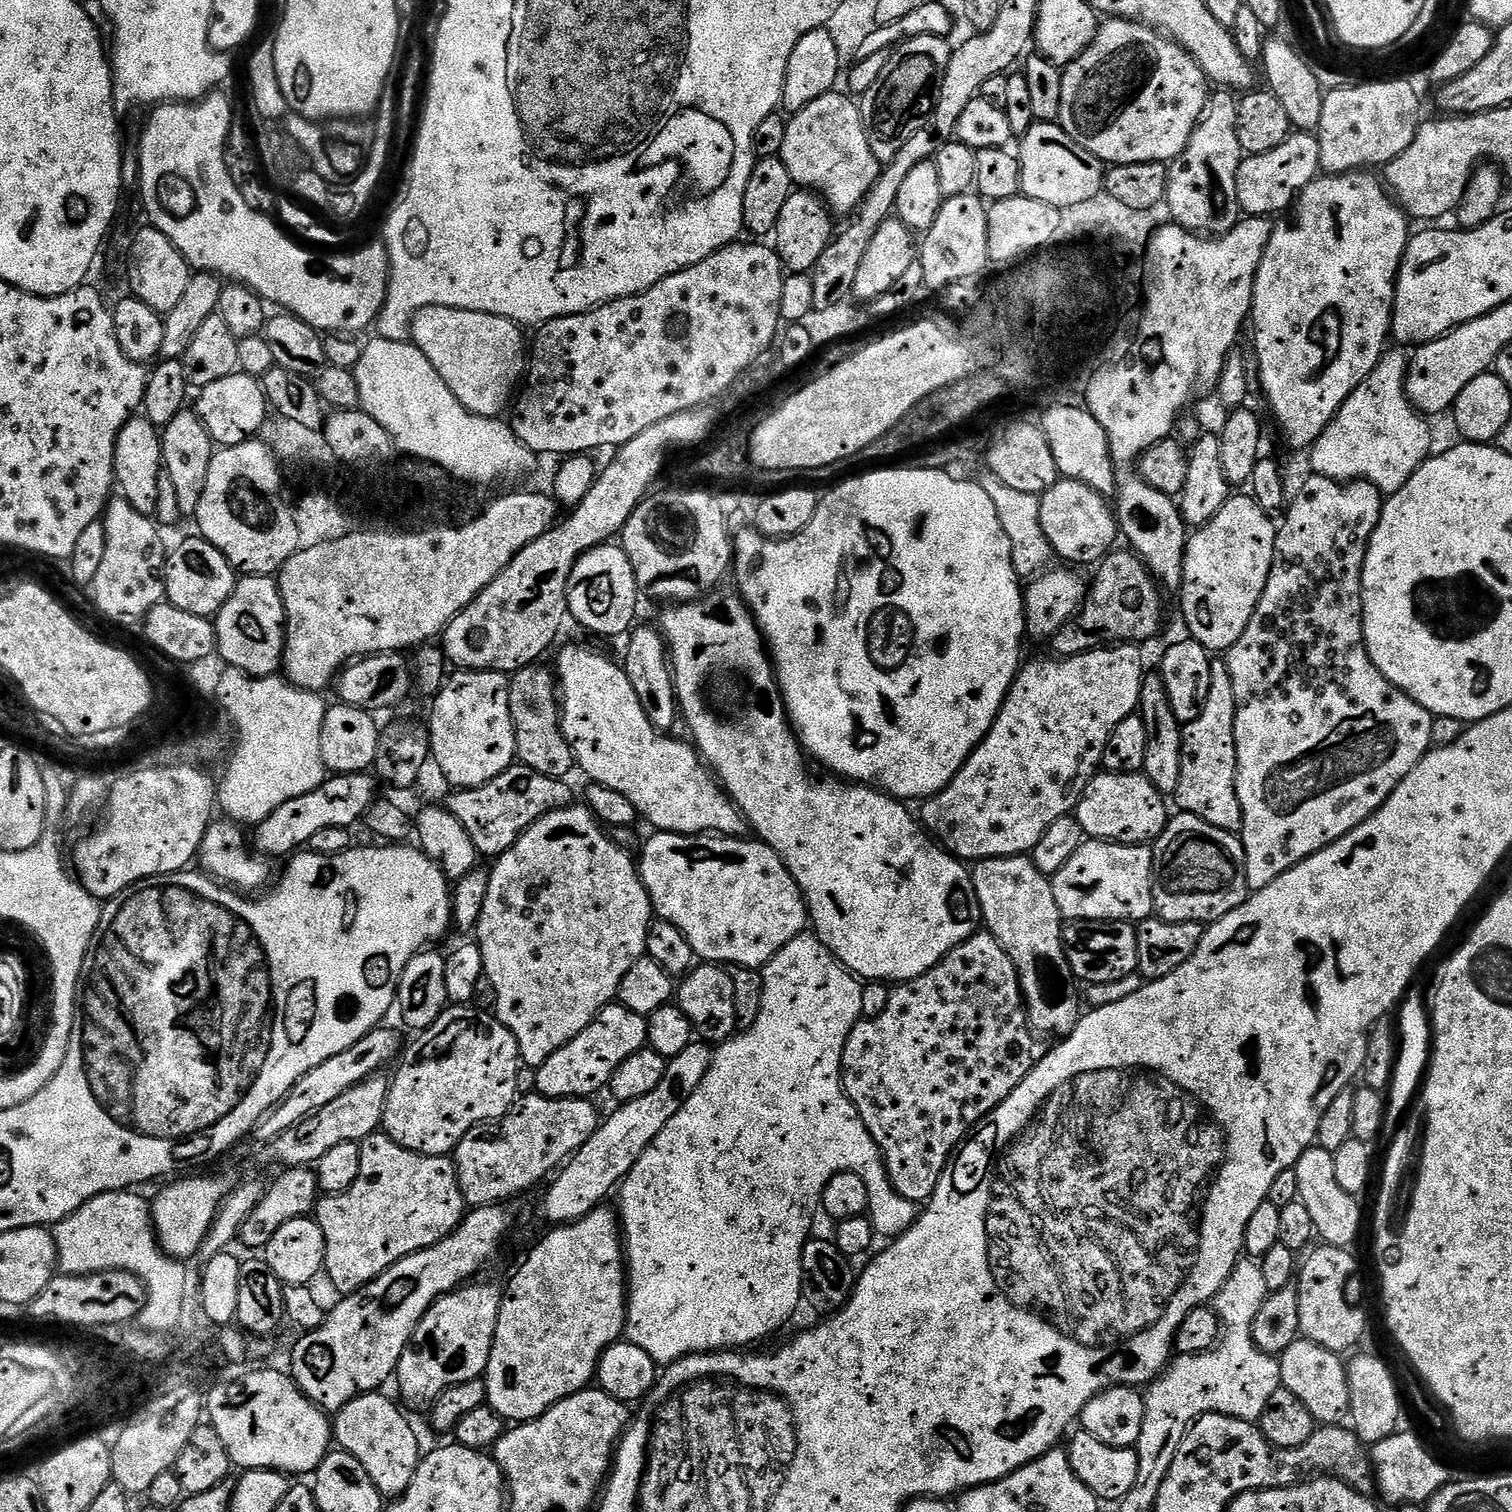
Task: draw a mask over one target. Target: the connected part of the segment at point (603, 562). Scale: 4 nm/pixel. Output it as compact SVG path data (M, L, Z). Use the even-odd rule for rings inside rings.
M609 542L600 545L599 548L591 548L586 555L581 556L576 561L574 570L568 579L568 611L571 619L577 620L588 632L593 632L596 636L620 636L633 627L632 619L636 616L636 591L638 585L634 566L630 566L630 558L624 552L623 547Z

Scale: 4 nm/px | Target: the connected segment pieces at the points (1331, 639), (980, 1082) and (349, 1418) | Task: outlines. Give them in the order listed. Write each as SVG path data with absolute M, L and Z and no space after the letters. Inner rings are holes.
M1309 475L1309 480L1301 486L1300 489L1295 489L1294 495L1291 497L1290 503L1282 517L1282 523L1276 530L1276 545L1274 546L1274 562L1270 570L1270 578L1266 582L1266 590L1262 594L1262 598L1258 602L1258 606L1254 610L1254 618L1250 618L1250 626L1246 626L1246 630L1242 634L1242 638L1238 638L1238 642L1234 642L1234 646L1228 649L1226 653L1226 663L1228 665L1228 673L1230 674L1230 682L1234 682L1234 702L1236 703L1236 717L1234 718L1234 742L1236 743L1236 789L1238 790L1238 802L1242 806L1242 826L1239 830L1239 837L1244 843L1244 865L1246 866L1246 882L1248 883L1249 893L1262 890L1266 886L1270 886L1270 882L1274 882L1274 878L1278 878L1282 874L1286 874L1298 862L1302 862L1306 858L1310 858L1314 854L1318 854L1318 850L1322 850L1326 846L1330 846L1338 838L1342 838L1350 830L1357 828L1360 823L1366 818L1370 818L1377 810L1386 802L1386 798L1390 798L1390 794L1402 782L1402 778L1406 778L1406 774L1410 774L1410 770L1414 770L1414 766L1418 766L1418 762L1425 754L1433 747L1432 741L1432 723L1434 717L1431 712L1427 712L1424 707L1418 702L1414 702L1414 698L1406 695L1401 688L1396 688L1390 681L1385 678L1378 670L1378 666L1372 664L1372 659L1368 653L1368 647L1364 645L1364 615L1362 614L1362 570L1364 569L1364 559L1366 558L1366 550L1368 549L1368 539L1374 534L1374 530L1378 526L1378 518L1380 512L1384 509L1384 500L1382 493L1370 482L1365 480L1353 480L1351 482L1341 482L1339 480L1331 480L1325 476Z
M977 930L969 940L954 946L954 950L950 950L935 966L926 970L926 974L913 980L897 983L888 993L886 1010L882 1010L882 1014L871 1018L861 1018L856 1023L854 1030L850 1030L850 1038L846 1038L840 1067L840 1083L843 1084L844 1092L850 1098L850 1102L858 1110L866 1130L870 1130L874 1142L884 1155L888 1181L894 1186L894 1190L898 1190L898 1194L902 1194L902 1198L918 1206L931 1198L942 1178L944 1169L950 1163L950 1157L964 1143L972 1129L985 1116L989 1116L1003 1100L1010 1098L1010 1094L1020 1085L1022 1078L1026 1078L1026 1074L1030 1074L1033 1066L1040 1061L1046 1048L1039 1042L1041 1043L1037 1033L1033 1032L1028 1024L1028 1015L1024 1009L1024 999L1020 993L1020 983L1018 974L1014 970L1014 962L1010 962L1010 954L1006 954L1006 950L1002 950L1002 946L998 946L996 939L986 930Z
M379 1391L367 1392L364 1396L354 1397L340 1412L335 1413L334 1440L343 1451L362 1462L366 1474L370 1474L370 1482L378 1486L381 1496L398 1498L410 1482L414 1482L422 1451L411 1422L404 1417L405 1409L395 1399L387 1400L382 1395Z

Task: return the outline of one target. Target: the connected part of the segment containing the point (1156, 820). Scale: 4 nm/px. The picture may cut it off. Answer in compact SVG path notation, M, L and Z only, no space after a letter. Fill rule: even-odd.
M1101 771L1087 784L1074 813L1084 833L1109 844L1151 845L1164 832L1170 819L1169 801L1140 772Z

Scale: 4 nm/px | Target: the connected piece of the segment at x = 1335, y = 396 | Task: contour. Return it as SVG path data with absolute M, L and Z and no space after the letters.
M1368 170L1343 172L1341 176L1321 175L1308 183L1296 197L1295 204L1283 218L1277 219L1272 226L1270 242L1262 254L1262 262L1258 266L1258 274L1252 291L1252 310L1250 313L1250 332L1256 335L1254 345L1261 367L1261 393L1268 399L1268 408L1284 435L1284 440L1292 448L1311 449L1316 439L1330 426L1330 422L1338 414L1338 410L1354 394L1354 390L1378 366L1392 335L1392 307L1396 297L1396 275L1404 257L1404 251L1410 239L1408 232L1409 217L1403 208L1392 199L1387 187L1379 175Z

